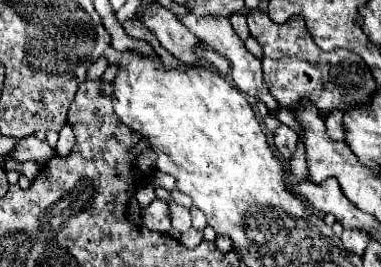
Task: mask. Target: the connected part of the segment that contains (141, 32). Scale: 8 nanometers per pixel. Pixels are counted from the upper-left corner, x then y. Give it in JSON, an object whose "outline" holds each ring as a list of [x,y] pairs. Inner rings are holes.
{"outline":[[[131,18],[123,23],[123,27],[128,35],[147,41],[153,50],[165,61],[167,67],[181,67],[179,61],[175,59],[158,41],[152,32],[143,23],[135,18]]]}

